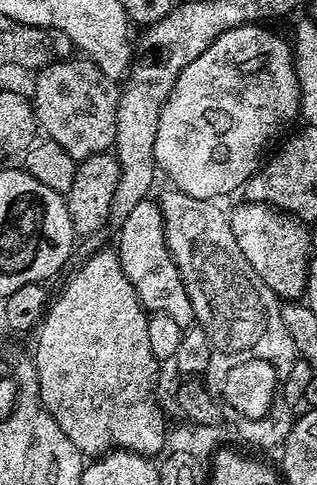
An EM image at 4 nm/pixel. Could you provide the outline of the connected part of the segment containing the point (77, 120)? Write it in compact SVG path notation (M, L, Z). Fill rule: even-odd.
M53 60L35 75L30 101L36 123L49 142L66 148L70 156L83 160L113 149L116 141L116 113L122 93L117 79L106 76L87 60Z

